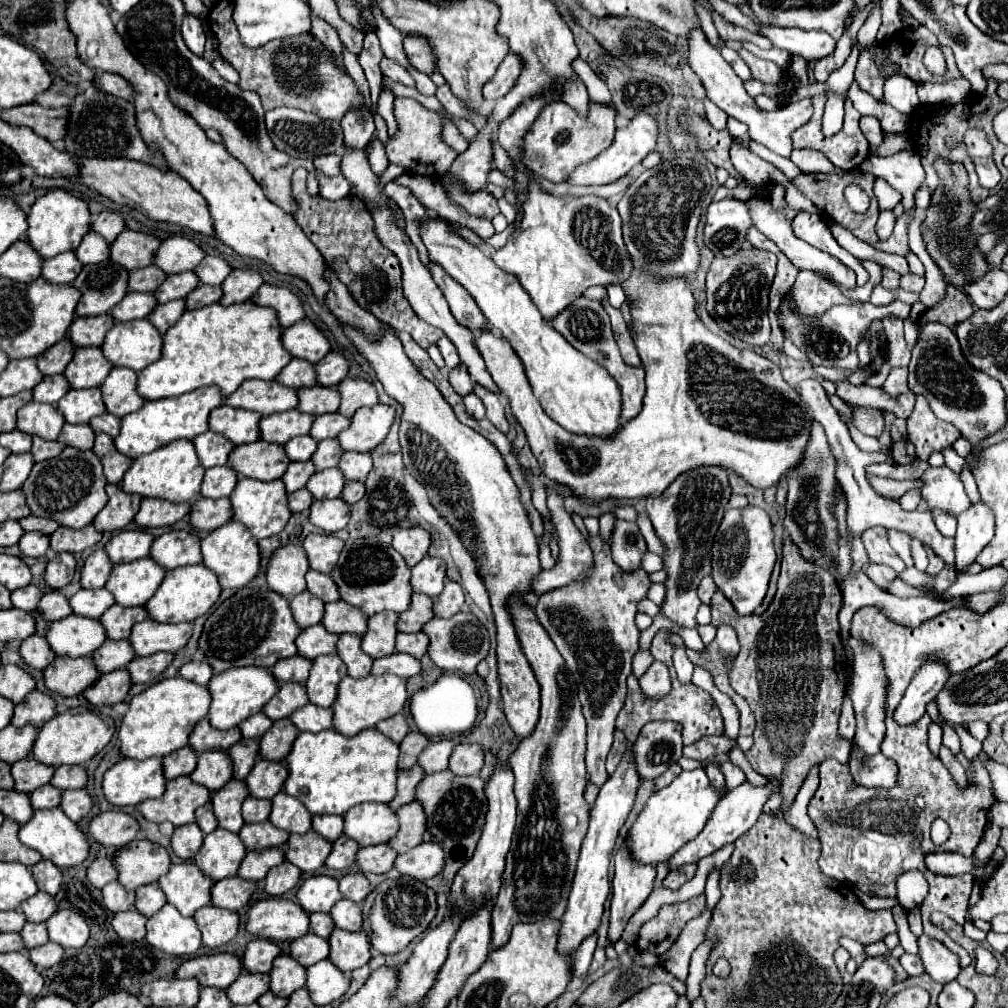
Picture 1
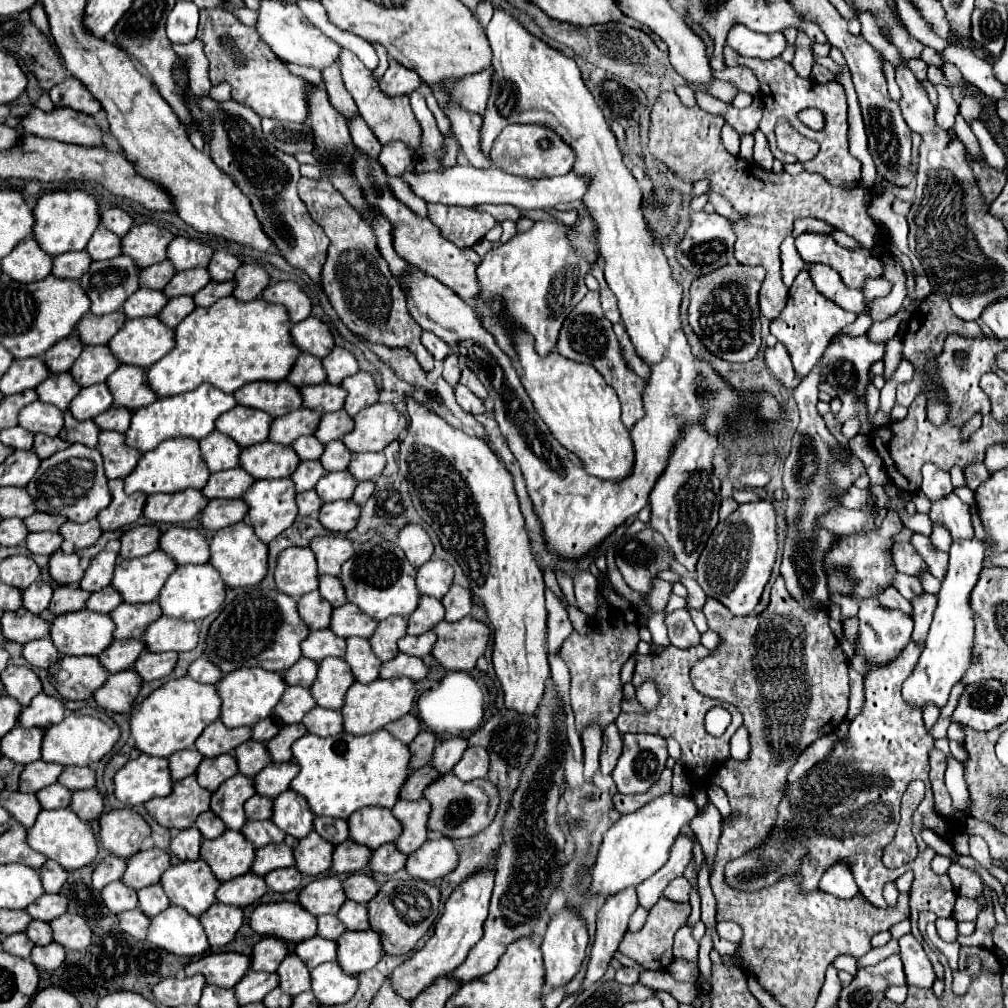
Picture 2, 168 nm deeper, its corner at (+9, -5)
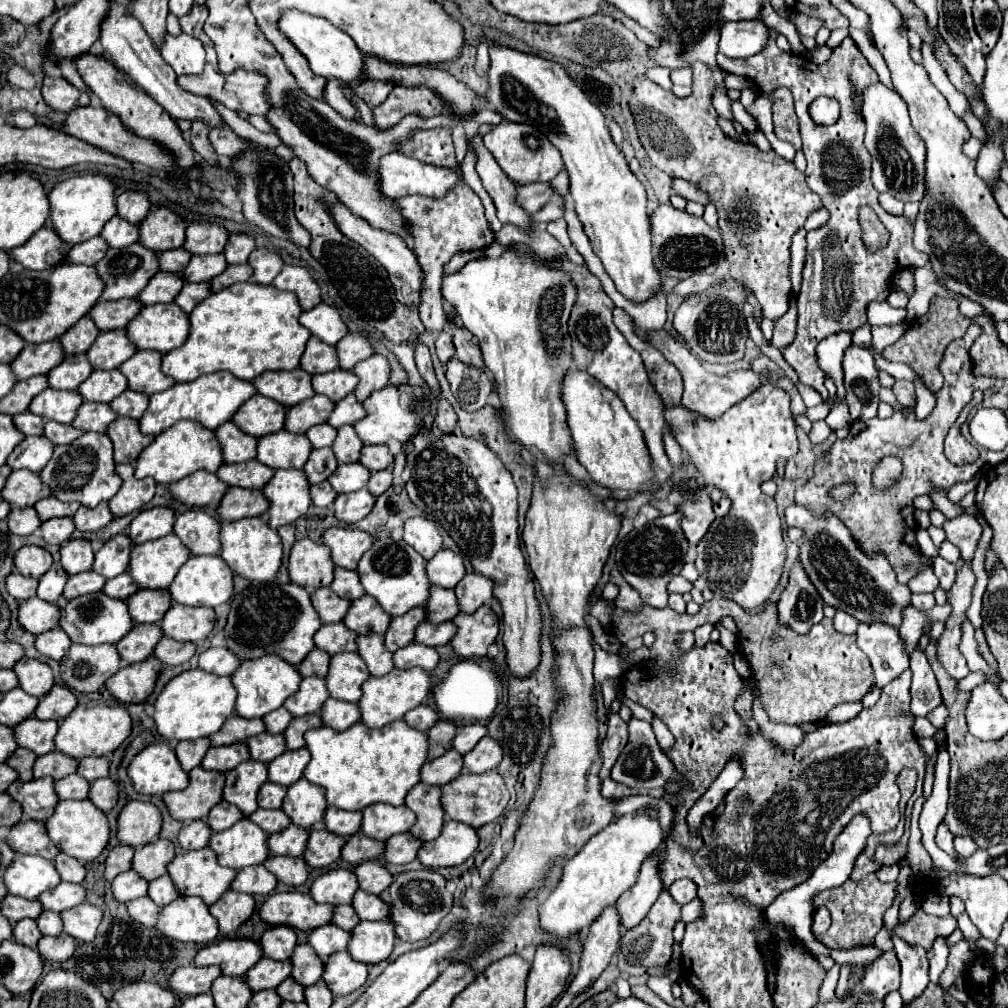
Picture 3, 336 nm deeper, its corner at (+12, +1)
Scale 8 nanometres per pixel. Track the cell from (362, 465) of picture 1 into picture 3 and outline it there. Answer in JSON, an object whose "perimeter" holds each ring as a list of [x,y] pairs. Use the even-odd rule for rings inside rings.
{"perimeter":[[[378,444],[378,446],[364,446],[360,452],[360,462],[370,470],[376,472],[380,468],[388,468],[392,464],[394,456],[390,454],[388,446]]]}

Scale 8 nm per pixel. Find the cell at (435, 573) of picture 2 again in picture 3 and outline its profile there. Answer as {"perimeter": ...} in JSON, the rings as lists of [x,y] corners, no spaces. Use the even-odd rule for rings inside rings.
{"perimeter":[[[440,550],[426,562],[426,574],[434,586],[454,588],[464,576],[464,562],[452,550]]]}

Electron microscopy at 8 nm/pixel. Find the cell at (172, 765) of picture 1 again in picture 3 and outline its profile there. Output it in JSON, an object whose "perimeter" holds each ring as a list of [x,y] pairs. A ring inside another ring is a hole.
{"perimeter":[[[200,738],[200,740],[184,740],[178,742],[176,746],[176,758],[180,760],[180,766],[184,768],[184,772],[190,772],[192,768],[200,766],[206,750],[210,748],[210,740],[208,738]]]}

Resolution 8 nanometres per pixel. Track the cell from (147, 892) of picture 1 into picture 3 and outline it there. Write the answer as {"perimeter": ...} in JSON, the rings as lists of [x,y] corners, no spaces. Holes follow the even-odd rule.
{"perimeter":[[[164,874],[148,884],[148,896],[154,900],[156,906],[164,908],[166,904],[170,904],[172,900],[178,898],[178,890],[176,890],[174,882],[168,878],[168,874]]]}

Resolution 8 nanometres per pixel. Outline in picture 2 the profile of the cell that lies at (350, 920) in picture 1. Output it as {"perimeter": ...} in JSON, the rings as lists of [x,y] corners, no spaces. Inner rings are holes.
{"perimeter":[[[347,900],[339,910],[339,920],[347,926],[347,930],[367,930],[369,928],[369,914],[365,904],[357,904]]]}

